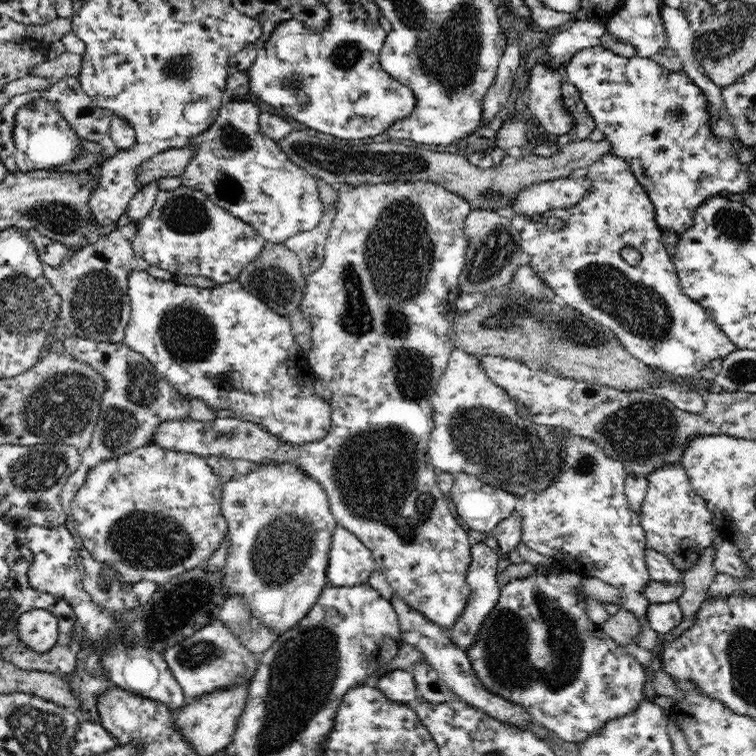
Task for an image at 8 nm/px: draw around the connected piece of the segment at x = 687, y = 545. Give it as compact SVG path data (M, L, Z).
M682 464L664 465L647 479L649 487L639 512L646 535L645 546L665 554L679 571L686 572L718 535L712 524L712 513L706 501L692 488Z

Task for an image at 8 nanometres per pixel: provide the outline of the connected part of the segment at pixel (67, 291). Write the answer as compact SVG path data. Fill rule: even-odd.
M128 223L125 226L118 227L117 229L111 231L109 234L105 235L103 238L100 238L98 242L95 244L84 246L82 248L78 248L76 251L71 252L71 256L67 258L58 268L55 266L45 266L44 265L44 276L50 281L50 284L57 290L57 293L61 296L61 313L60 319L62 321L62 325L66 326L72 334L78 336L80 338L87 338L93 340L94 342L123 342L124 333L128 322L130 322L131 316L131 302L128 296L128 285L127 278L130 274L135 271L146 271L149 267L149 264L144 261L141 257L136 255L136 252L133 250L133 241L134 237L137 233L137 224L136 223Z

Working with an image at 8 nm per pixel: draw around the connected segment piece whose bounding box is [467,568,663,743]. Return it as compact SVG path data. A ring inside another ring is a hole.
M562 568L561 573L550 574L548 571L545 573L538 573L527 576L526 578L517 578L507 582L500 591L498 602L494 609L491 610L486 620L483 622L482 629L479 630L479 636L475 640L475 644L467 650L468 659L472 664L476 677L482 682L482 686L488 690L488 692L500 696L506 701L513 704L520 705L528 713L534 723L540 724L542 727L551 730L556 735L566 742L581 743L588 737L592 737L592 734L598 733L608 722L614 720L614 718L626 717L627 714L634 713L639 707L640 702L647 700L643 694L644 684L647 680L646 674L656 674L658 670L663 670L663 663L660 657L654 657L648 668L638 663L632 655L630 655L624 647L618 644L614 639L610 638L600 626L596 623L592 623L588 613L586 613L586 598L589 596L582 590L578 591L578 588L582 586L582 576L575 572L570 572Z

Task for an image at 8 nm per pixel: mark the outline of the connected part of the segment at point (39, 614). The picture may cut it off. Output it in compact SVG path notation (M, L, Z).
M42 608L28 610L20 616L16 631L20 641L38 653L49 651L56 645L59 633L56 617Z

